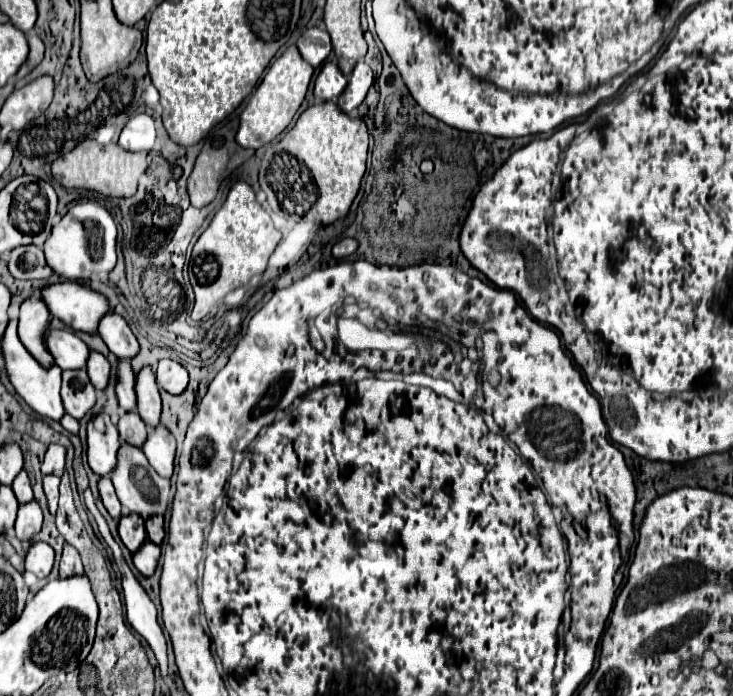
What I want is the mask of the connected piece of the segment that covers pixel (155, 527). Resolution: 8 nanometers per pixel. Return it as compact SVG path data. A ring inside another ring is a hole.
M162 516L146 518L146 532L148 532L148 540L154 540L156 544L160 544L162 538L164 538L164 520L162 520Z

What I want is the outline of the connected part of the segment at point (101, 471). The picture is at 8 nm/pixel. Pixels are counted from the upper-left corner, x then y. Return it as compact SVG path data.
M100 412L96 418L102 418L104 432L94 426L94 422L88 424L88 466L98 476L108 476L116 466L116 450L118 450L118 430L110 422L110 416Z

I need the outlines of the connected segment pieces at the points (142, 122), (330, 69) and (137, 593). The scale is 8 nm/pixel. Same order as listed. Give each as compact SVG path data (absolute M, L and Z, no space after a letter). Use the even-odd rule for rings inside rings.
M148 114L132 116L120 134L120 146L130 152L150 152L156 142L154 120Z
M326 62L314 80L316 102L334 102L346 88L346 78L342 76L338 64Z
M100 512L94 514L94 520L98 524L98 530L102 534L102 538L106 540L106 544L110 546L112 554L114 554L114 562L118 564L118 570L122 574L122 590L124 590L124 602L126 602L126 618L130 622L130 626L142 636L146 638L146 642L150 644L150 648L154 650L156 658L158 658L158 666L162 670L162 676L166 676L166 638L162 634L162 628L158 626L156 620L156 606L150 600L150 596L146 594L146 590L140 586L140 582L136 580L134 572L128 568L120 546L116 544L116 540L110 534L110 528L104 520L104 516Z

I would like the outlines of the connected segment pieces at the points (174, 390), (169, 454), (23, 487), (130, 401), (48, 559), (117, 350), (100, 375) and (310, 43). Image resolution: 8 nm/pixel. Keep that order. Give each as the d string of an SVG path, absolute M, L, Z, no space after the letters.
M160 360L156 368L156 382L162 390L170 394L180 394L188 384L188 372L176 360Z
M158 424L154 428L148 428L146 444L142 444L142 452L148 458L150 466L162 476L170 478L174 468L174 452L176 452L176 440L172 432L166 428L166 424Z
M22 470L18 474L18 478L14 480L12 484L12 490L16 494L16 500L18 504L26 504L26 500L34 500L34 494L32 494L32 486L30 486L30 480L28 480L28 474Z
M118 360L118 380L116 380L116 398L122 412L130 412L136 406L134 394L134 370L130 360Z
M36 542L30 546L28 556L26 556L26 570L34 572L36 578L46 578L52 570L54 564L54 550L44 544L44 542Z
M108 312L102 316L96 332L118 358L134 358L138 354L138 340L120 314Z
M90 352L90 360L88 360L88 376L94 384L96 390L102 390L108 384L108 376L110 376L110 362L100 354L100 352Z
M308 28L296 42L300 56L314 68L318 68L328 54L332 52L332 44L330 44L330 36L326 30L320 28Z

